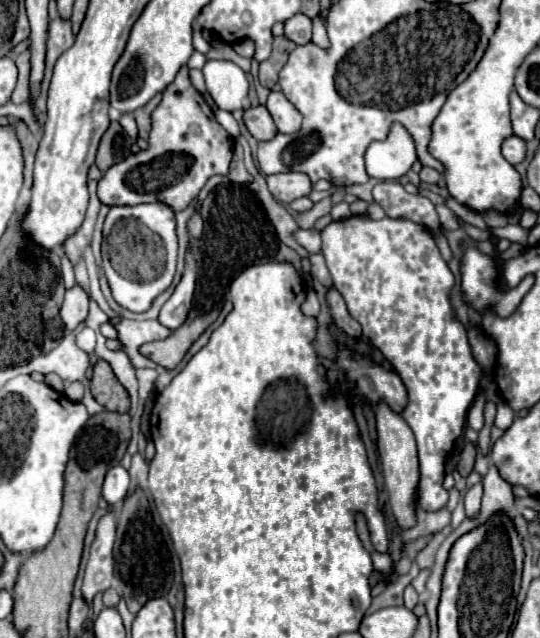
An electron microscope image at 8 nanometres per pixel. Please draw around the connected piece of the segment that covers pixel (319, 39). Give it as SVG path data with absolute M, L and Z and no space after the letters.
M313 17L313 43L319 45L321 49L327 51L329 47L329 39L327 39L327 31L325 31L325 25L319 17Z

